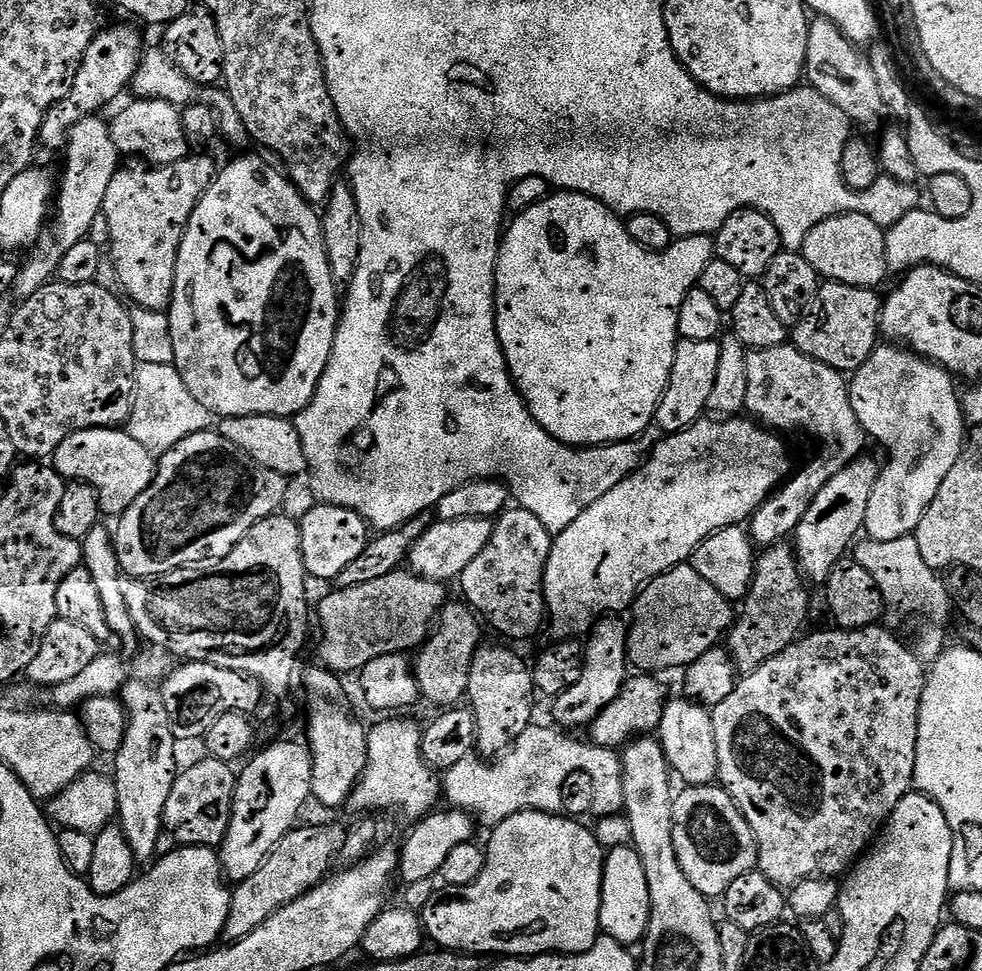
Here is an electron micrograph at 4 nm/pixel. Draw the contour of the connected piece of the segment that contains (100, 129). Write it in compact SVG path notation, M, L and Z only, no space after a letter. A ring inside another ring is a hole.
M99 115L87 116L68 134L66 149L68 165L64 168L64 177L61 180L59 177L58 199L54 204L56 229L52 232L52 240L45 239L31 253L33 256L28 264L26 262L21 267L20 277L16 280L15 286L15 291L21 292L21 297L33 296L40 288L53 283L58 266L62 262L62 256L78 242L89 239L94 218L104 211L106 190L110 190L110 182L114 182L114 174L122 167L122 161L120 161L122 153L120 147L114 142L109 121L100 119Z

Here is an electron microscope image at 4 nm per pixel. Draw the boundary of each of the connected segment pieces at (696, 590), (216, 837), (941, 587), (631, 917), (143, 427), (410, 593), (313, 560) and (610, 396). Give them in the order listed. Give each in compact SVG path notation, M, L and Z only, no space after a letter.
M691 563L680 564L677 568L671 568L669 572L663 572L649 580L637 595L635 612L636 617L630 620L628 633L628 659L633 669L638 668L636 670L644 674L662 674L660 672L667 668L686 669L702 654L717 647L734 623L733 601L718 594L718 590L714 590L714 586L710 586L710 582L706 582L706 578L702 578L702 574L698 574Z
M203 759L177 775L170 790L170 798L166 802L164 826L167 832L174 836L177 845L219 849L230 826L237 773L233 765L226 762Z
M915 535L894 538L894 542L861 539L855 545L854 559L870 570L874 582L880 587L880 593L884 595L884 606L889 617L892 615L896 620L908 620L911 616L921 616L936 627L926 629L917 638L914 651L924 662L939 658L946 647L944 632L940 627L948 619L953 619L954 605L947 583L941 577L940 580L936 577L939 576L937 569L926 566L926 558L922 558L922 550L918 550Z
M609 848L604 858L602 898L600 899L600 931L625 946L639 945L650 926L650 885L646 883L646 870L636 849Z
M138 364L136 370L135 408L126 430L135 441L146 446L153 455L169 452L190 434L209 431L214 424L212 412L190 394L175 365Z
M401 570L386 574L386 578L366 582L363 586L332 590L332 593L320 604L319 663L330 672L356 674L368 662L374 661L374 658L396 653L408 654L419 649L428 639L430 629L446 603L444 588L445 585L439 580L427 580L411 570Z
M323 502L315 505L304 517L299 517L300 537L302 538L302 556L304 571L316 580L335 582L338 574L366 550L370 539L370 525L354 510L334 506Z
M556 190L551 194L553 196L548 196L545 200L530 205L525 212L518 213L513 220L511 217L503 233L500 253L496 259L496 333L508 363L508 373L516 383L516 389L526 402L530 414L534 414L536 421L549 434L574 448L621 444L653 427L656 411L670 382L676 342L680 339L678 310L686 299L686 294L690 294L690 290L699 285L704 267L714 258L714 240L712 236L686 236L673 239L665 252L651 252L634 242L634 238L630 238L627 223L602 202L581 192Z

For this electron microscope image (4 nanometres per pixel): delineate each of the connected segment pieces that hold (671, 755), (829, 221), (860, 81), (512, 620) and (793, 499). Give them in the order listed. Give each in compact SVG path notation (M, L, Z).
M672 698L667 701L667 708L658 727L658 739L668 759L669 769L677 777L680 775L685 780L685 785L712 784L719 777L720 771L711 711L687 698L679 699Z
M844 212L818 222L818 226L806 234L802 251L806 262L810 262L810 266L814 266L814 270L825 281L879 289L880 283L890 276L886 262L885 229L880 228L874 218L861 212Z
M816 16L809 23L804 67L807 83L831 104L838 106L838 110L842 110L842 114L846 114L848 121L855 127L857 124L858 127L872 132L876 127L881 127L880 119L886 116L886 109L882 94L878 91L878 78L874 78L872 61L865 53L863 56L860 52L863 51L825 16Z
M512 506L500 513L492 527L490 542L486 542L486 550L482 550L482 554L478 554L478 558L474 558L470 566L466 566L458 581L458 587L464 591L463 599L487 627L489 624L494 631L501 632L512 640L528 640L539 634L543 624L545 627L544 571L550 558L553 539L553 533L548 532L539 518L530 514L530 510Z
M791 342L749 351L746 358L746 379L744 406L749 417L777 433L805 432L824 443L824 453L813 464L808 464L805 468L797 467L752 515L752 543L765 550L773 544L787 541L802 522L806 510L810 510L810 502L814 502L826 482L830 482L830 478L834 478L834 474L838 474L840 470L846 470L850 462L865 455L866 433L854 414L854 406L850 406L845 373L826 366L826 362L818 362L802 354L802 350L798 350Z

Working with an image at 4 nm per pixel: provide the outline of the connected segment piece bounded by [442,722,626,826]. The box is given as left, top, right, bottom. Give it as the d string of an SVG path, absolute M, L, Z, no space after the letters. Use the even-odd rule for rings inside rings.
M539 722L529 724L508 751L491 762L476 754L462 758L462 762L443 773L443 799L449 800L447 803L451 807L469 812L481 825L495 826L519 812L559 813L562 809L562 782L566 782L570 774L585 772L594 778L595 815L600 818L621 815L626 802L621 753L599 748L591 742L583 744L580 740L571 740L568 737L571 735L552 728L543 728Z

